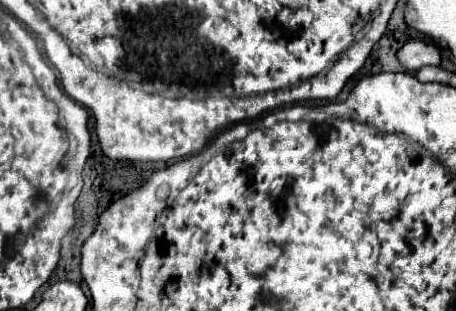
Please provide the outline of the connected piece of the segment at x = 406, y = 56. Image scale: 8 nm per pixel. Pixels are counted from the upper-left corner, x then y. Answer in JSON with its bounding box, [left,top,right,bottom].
[396,40,440,72]

